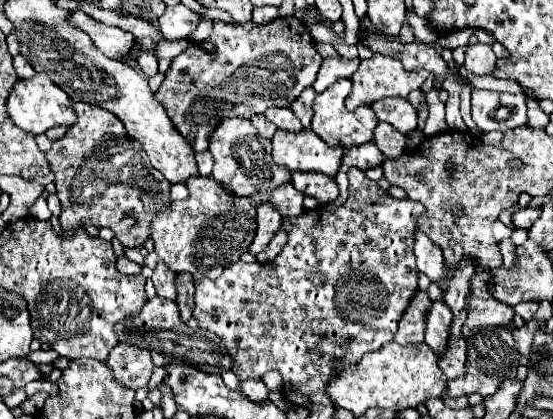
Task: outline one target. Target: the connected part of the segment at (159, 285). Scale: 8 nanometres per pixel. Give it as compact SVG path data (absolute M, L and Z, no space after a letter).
M162 260L158 262L154 276L152 276L154 288L158 296L164 296L168 300L176 300L176 274L170 272L170 268L166 268L166 264L162 264Z

